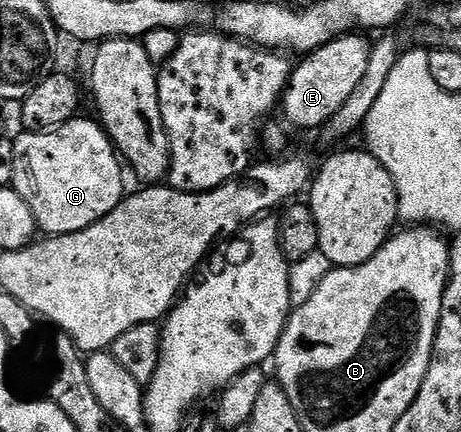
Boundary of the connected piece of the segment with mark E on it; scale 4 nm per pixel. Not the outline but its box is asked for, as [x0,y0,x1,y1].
[282,33,372,132]

